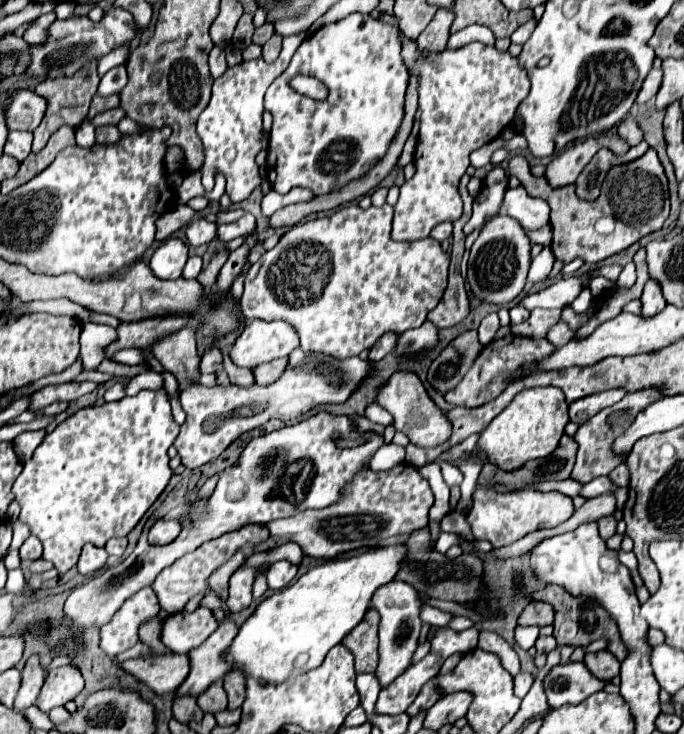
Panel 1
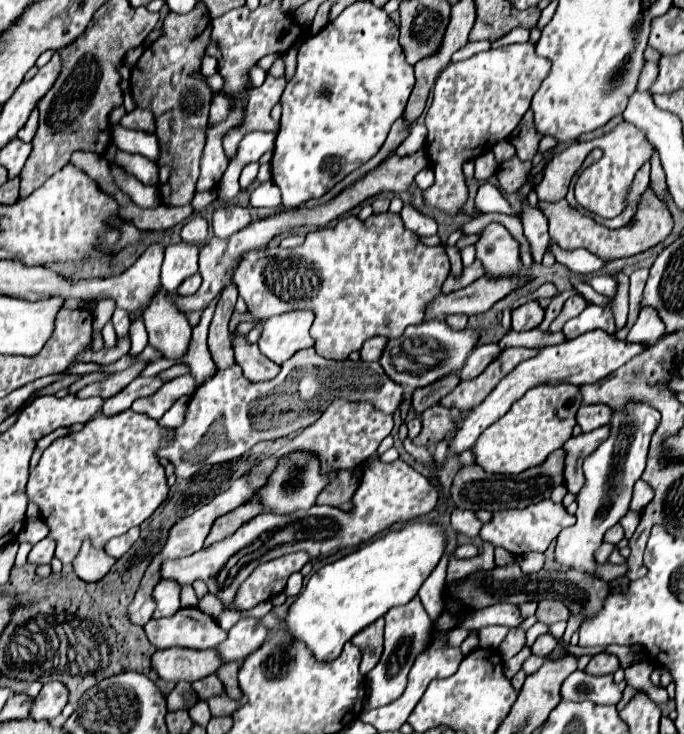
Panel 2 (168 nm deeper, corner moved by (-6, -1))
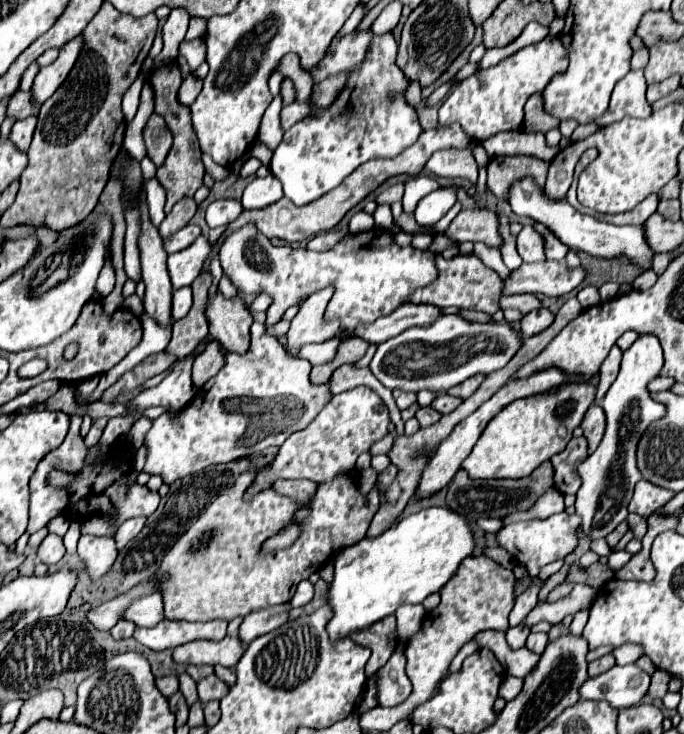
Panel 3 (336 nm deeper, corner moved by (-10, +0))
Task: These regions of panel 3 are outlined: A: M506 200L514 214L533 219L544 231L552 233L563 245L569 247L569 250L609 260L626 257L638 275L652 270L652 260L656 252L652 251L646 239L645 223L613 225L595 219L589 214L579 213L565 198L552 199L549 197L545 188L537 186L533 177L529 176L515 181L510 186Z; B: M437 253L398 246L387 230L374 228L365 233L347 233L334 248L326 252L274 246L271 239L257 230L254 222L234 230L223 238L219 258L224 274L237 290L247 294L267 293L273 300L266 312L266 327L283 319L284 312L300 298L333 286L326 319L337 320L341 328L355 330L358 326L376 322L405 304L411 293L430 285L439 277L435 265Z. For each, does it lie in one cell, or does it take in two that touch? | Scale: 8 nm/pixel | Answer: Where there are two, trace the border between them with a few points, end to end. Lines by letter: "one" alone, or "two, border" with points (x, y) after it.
A: one
B: one

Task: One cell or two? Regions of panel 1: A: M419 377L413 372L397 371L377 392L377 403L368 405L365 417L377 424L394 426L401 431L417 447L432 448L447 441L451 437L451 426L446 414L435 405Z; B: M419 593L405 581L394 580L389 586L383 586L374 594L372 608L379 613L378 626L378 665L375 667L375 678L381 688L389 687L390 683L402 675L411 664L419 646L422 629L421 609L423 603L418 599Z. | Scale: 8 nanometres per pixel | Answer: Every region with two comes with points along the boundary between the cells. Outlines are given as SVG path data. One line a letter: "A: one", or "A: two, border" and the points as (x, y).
A: two, border (377, 401), (393, 418), (393, 425)
B: one

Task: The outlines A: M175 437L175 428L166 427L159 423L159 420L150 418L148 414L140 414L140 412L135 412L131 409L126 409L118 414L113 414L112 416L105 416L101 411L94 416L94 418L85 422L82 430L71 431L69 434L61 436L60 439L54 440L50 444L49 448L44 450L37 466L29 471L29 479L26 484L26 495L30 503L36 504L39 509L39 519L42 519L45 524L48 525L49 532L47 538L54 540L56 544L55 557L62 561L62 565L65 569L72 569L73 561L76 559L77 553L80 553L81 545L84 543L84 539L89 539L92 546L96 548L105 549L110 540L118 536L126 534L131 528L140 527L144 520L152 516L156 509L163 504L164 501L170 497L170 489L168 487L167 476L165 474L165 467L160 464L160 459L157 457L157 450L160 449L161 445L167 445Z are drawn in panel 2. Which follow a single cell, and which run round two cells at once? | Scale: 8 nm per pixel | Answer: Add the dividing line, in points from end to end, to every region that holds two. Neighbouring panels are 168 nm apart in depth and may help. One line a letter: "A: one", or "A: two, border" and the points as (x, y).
A: one

